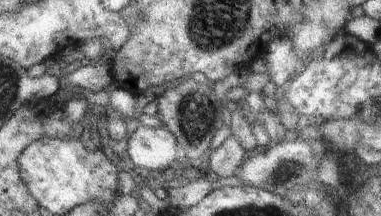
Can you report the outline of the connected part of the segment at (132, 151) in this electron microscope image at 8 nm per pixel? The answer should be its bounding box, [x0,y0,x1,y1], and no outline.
[127,125,183,173]

